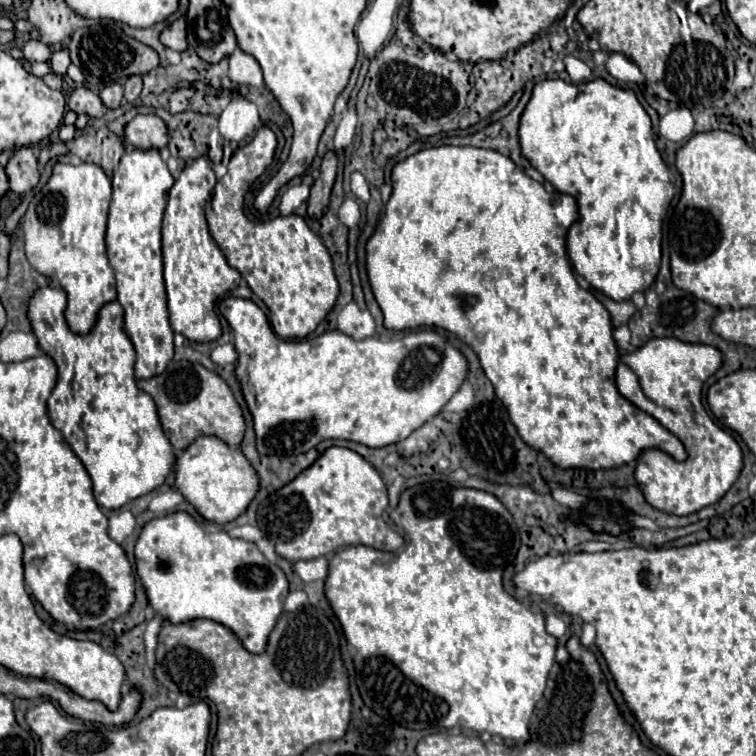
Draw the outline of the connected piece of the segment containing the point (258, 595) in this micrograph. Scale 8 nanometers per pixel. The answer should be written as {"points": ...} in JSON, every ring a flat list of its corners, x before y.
{"points":[[182,511,166,517,156,517,146,523,136,543,136,567,138,567,142,585,146,589,148,601,154,607,156,615,172,623,192,621,196,617,212,619,228,627,250,653,264,651,268,633,274,629,274,623,282,613,280,591,282,591,282,603,288,595,288,581,284,571,280,573,280,567,270,563,258,551,256,545,244,539,234,539,226,531,206,533,188,513,182,513]]}

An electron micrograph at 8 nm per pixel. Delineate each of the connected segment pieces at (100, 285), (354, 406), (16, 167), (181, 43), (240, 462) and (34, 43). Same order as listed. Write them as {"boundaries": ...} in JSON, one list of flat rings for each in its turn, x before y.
{"boundaries":[[[56,163,48,183,40,195,34,195,24,215,26,259,38,273,58,281,66,291,66,321,74,333,88,333,100,305,116,299,114,271,108,265,104,245,110,199,112,183,98,165]],[[226,297,218,309,234,333,238,353,234,375,252,413,260,455,298,455,324,439,348,439,366,447,398,443,434,417,466,379,464,355,436,331,416,331,392,341,380,341,378,337,354,341,334,329,308,341,280,341,254,301]],[[30,147,16,149,8,159,6,175,10,181,10,189,18,195,36,187,40,175,38,175,38,163,34,151]],[[180,17,172,21,162,33,160,33,160,43,164,47,170,47,174,51,184,51,186,49,186,21]],[[198,437,176,457,172,489,178,491,190,505,194,505,204,519,228,523,244,513,256,495,258,481,254,469,248,465,240,449,228,447,216,437]],[[38,39,26,41,22,47,22,53,30,63,46,63,46,61,50,61,50,55,52,55,50,47]]]}

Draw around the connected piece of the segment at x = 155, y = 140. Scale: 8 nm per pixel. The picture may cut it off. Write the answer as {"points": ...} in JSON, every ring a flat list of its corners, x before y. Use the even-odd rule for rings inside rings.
{"points":[[136,115,124,127,124,143,130,143,134,149,162,149,168,143,166,125,158,115]]}

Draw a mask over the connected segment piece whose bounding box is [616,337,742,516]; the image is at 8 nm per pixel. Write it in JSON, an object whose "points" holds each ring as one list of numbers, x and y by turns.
{"points":[[676,337,650,339,646,345,636,349,636,353,628,353,618,359,616,387,622,397,674,433,688,451,688,458,682,462,674,461,658,449,644,451,638,457,636,481,654,509,677,516,696,513,714,505,742,471,740,445,730,433,720,429,702,407,700,389,720,363,720,349,704,343,684,343]]}

